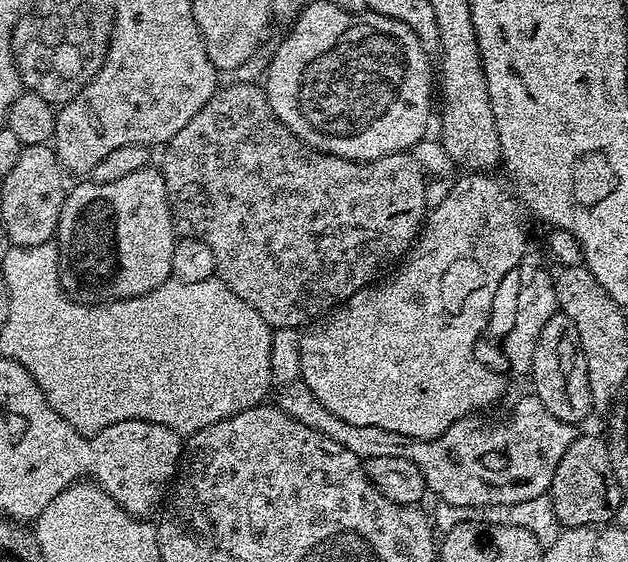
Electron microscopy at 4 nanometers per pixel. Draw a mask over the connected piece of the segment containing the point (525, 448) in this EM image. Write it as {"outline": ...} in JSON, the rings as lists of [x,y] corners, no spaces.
{"outline":[[[288,381],[277,393],[274,399],[275,406],[279,407],[282,413],[294,417],[306,429],[314,429],[314,433],[322,433],[330,437],[330,441],[338,441],[342,449],[350,449],[362,461],[370,457],[404,457],[406,461],[414,461],[418,469],[424,475],[424,486],[429,492],[432,491],[444,503],[452,507],[503,507],[509,509],[514,504],[528,501],[539,495],[548,495],[552,490],[554,481],[554,469],[558,469],[558,461],[562,461],[566,449],[576,440],[578,431],[575,426],[566,421],[558,421],[546,405],[535,393],[524,395],[516,403],[512,416],[505,421],[501,427],[483,427],[475,423],[475,418],[465,417],[454,421],[446,433],[442,433],[437,439],[411,439],[398,433],[390,433],[390,429],[378,429],[374,425],[350,425],[350,421],[342,421],[302,381]]]}

